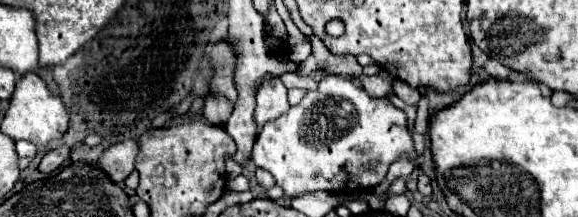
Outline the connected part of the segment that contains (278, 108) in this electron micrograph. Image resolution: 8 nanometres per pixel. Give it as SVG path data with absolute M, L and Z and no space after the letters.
M278 77L264 81L264 85L256 93L256 109L254 109L254 123L258 131L262 131L262 127L268 121L280 117L288 109L290 103L286 99L286 87L282 85L282 81Z

